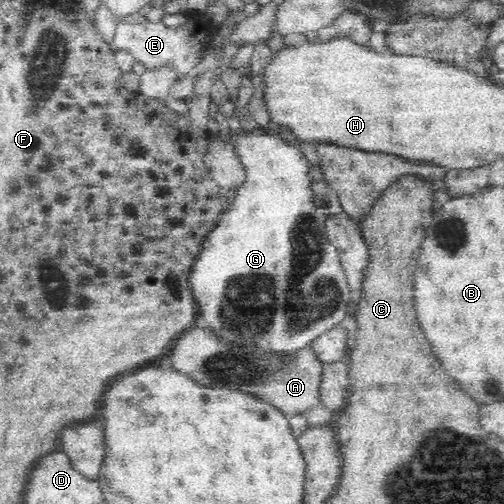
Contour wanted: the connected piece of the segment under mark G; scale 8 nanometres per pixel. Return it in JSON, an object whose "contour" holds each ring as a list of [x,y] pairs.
{"contour":[[[259,126],[254,128],[252,132],[241,131],[235,136],[235,140],[236,151],[238,151],[238,155],[240,155],[245,168],[245,176],[242,184],[236,190],[236,197],[231,203],[225,205],[215,227],[208,232],[201,251],[192,265],[192,272],[189,276],[191,295],[195,300],[199,324],[207,327],[207,330],[211,330],[211,334],[215,338],[229,344],[229,346],[254,348],[254,350],[260,350],[260,352],[272,352],[274,356],[279,358],[279,362],[282,362],[282,364],[292,364],[296,354],[302,348],[310,347],[318,336],[322,336],[330,328],[342,324],[342,320],[348,314],[351,292],[347,278],[344,275],[344,271],[342,271],[337,250],[335,250],[334,246],[326,238],[323,220],[327,215],[314,206],[312,193],[309,189],[312,178],[310,176],[311,164],[304,157],[299,147],[288,137],[284,135],[270,135],[265,128]]]}

